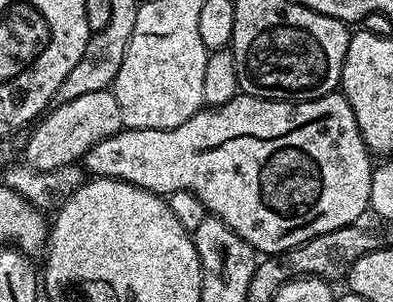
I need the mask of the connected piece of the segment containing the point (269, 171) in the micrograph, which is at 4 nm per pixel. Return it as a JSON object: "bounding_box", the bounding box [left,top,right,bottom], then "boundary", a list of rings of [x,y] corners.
{"bounding_box":[82,92,374,255],"boundary":[[[240,92],[235,98],[231,98],[224,106],[202,108],[186,124],[178,124],[178,128],[169,130],[129,130],[122,128],[114,136],[94,144],[90,152],[86,152],[82,159],[82,166],[89,175],[98,178],[113,178],[134,184],[143,190],[149,190],[161,196],[167,196],[179,190],[192,190],[198,200],[208,209],[209,215],[220,218],[231,230],[238,232],[246,244],[250,244],[253,250],[261,255],[287,254],[296,246],[301,246],[306,240],[314,236],[322,236],[326,232],[334,232],[343,226],[350,226],[361,221],[365,213],[369,213],[370,207],[370,180],[374,169],[374,158],[368,146],[362,140],[362,132],[358,130],[358,120],[354,120],[354,108],[344,99],[343,93],[333,92],[315,98],[309,102],[271,102],[265,98],[255,98],[249,94]]]}

